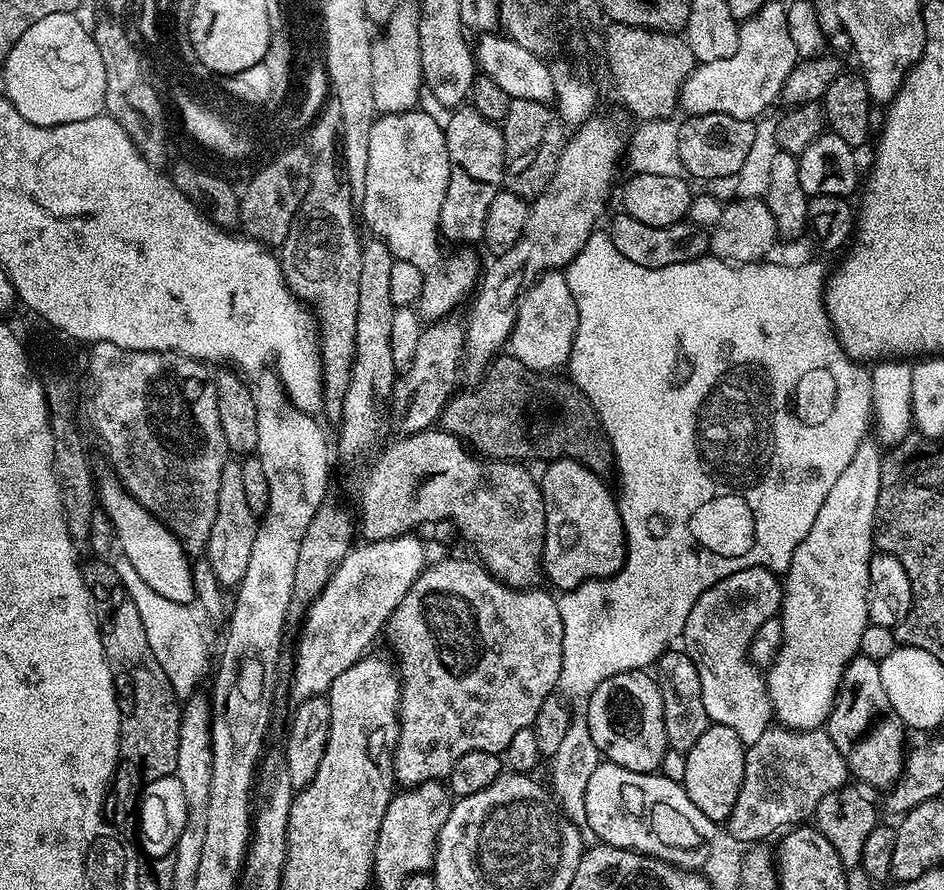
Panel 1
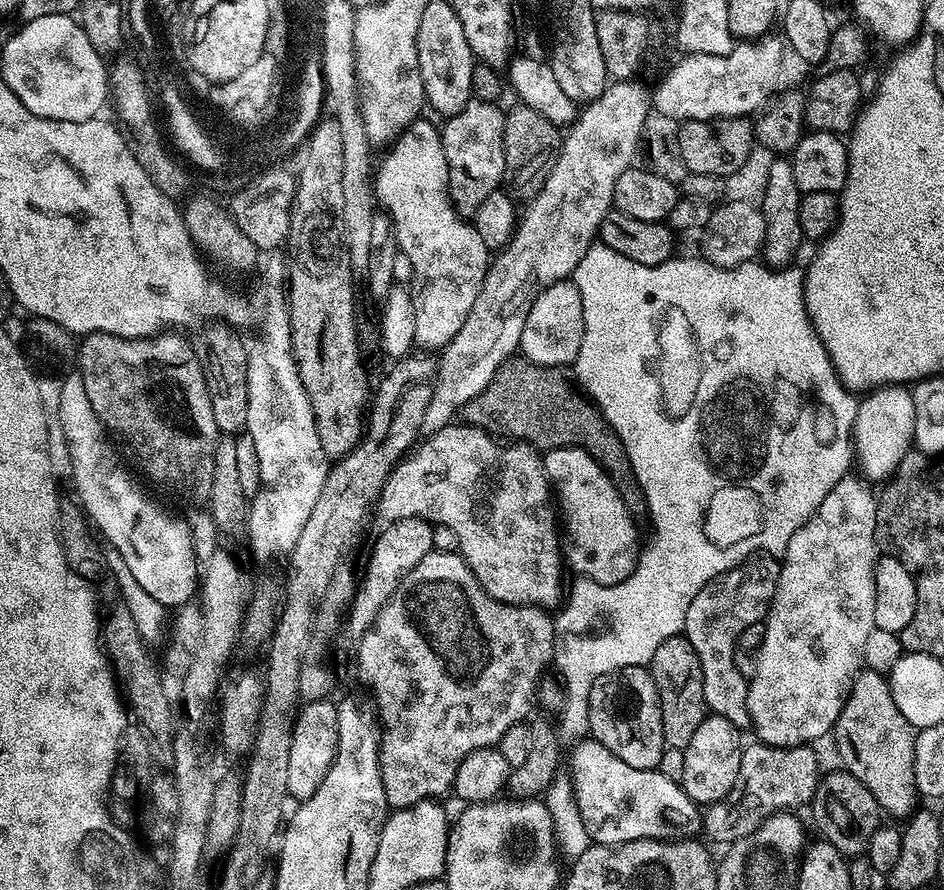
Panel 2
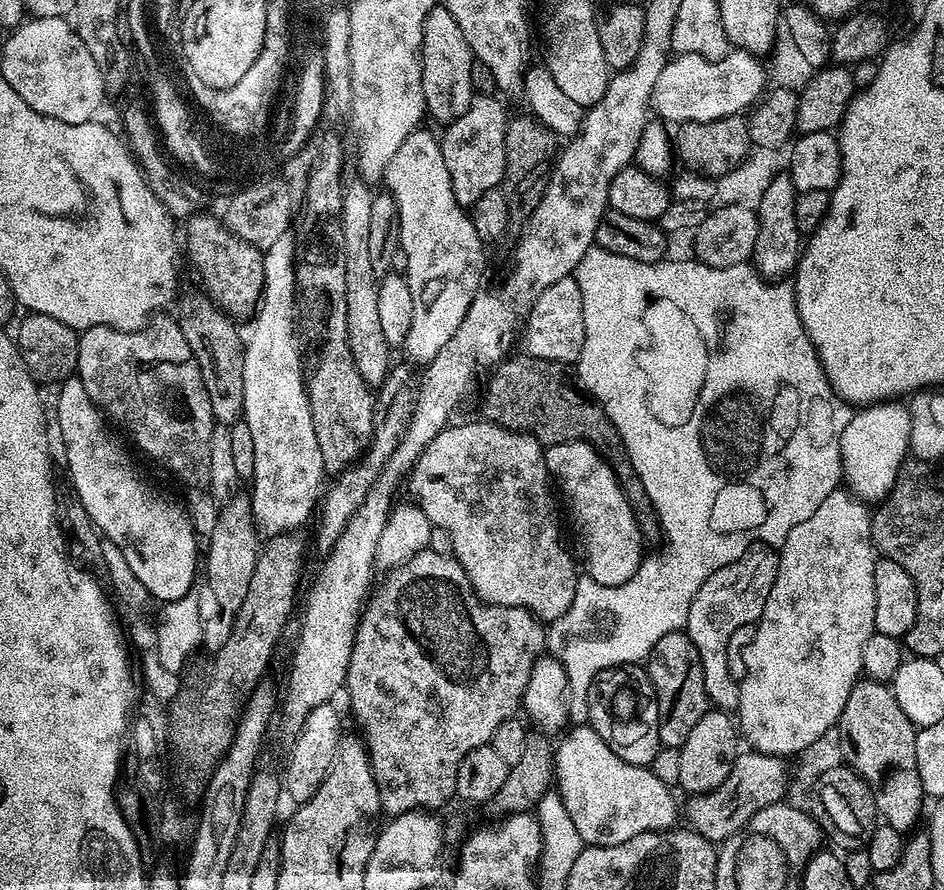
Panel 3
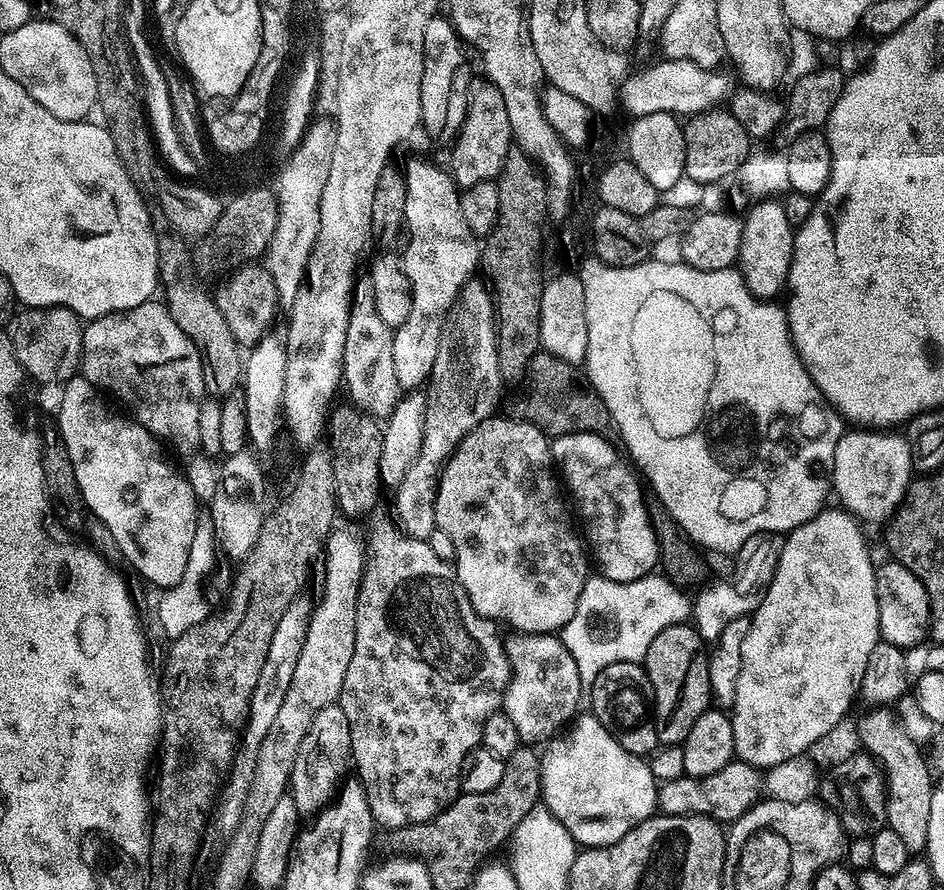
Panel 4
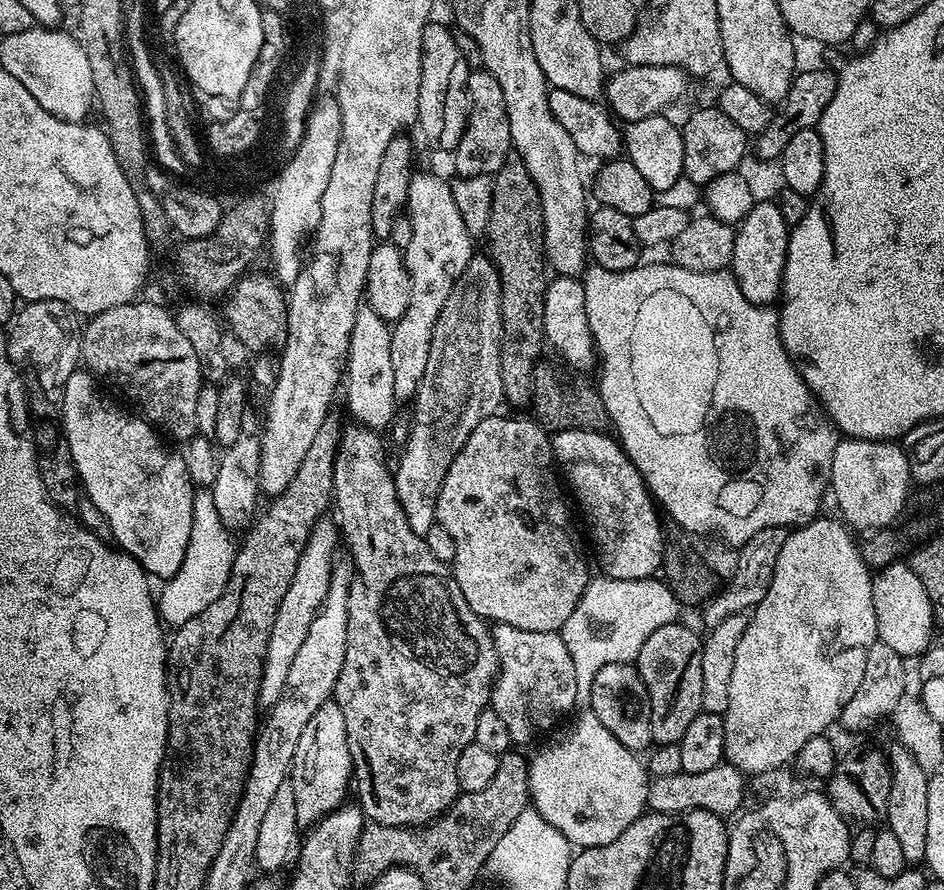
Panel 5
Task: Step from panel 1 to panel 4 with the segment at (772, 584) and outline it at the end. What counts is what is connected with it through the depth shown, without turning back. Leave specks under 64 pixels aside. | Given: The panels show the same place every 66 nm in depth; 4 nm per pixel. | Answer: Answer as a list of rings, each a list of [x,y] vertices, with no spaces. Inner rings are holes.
[[[757,534],[750,537],[738,553],[740,561],[736,564],[736,592],[732,592],[730,581],[720,580],[701,594],[700,604],[705,613],[698,613],[696,620],[694,616],[694,627],[705,642],[715,642],[722,630],[726,630],[726,626],[734,622],[734,618],[751,617],[756,611],[774,578],[774,570],[778,570],[781,543],[781,537],[776,534]]]

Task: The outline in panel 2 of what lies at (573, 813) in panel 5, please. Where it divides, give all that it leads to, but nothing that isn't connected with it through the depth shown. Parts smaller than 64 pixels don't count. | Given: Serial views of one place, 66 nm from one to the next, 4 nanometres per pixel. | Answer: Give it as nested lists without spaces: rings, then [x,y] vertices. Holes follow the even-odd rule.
[[[585,740],[572,758],[575,773],[572,780],[589,841],[598,844],[625,844],[631,840],[672,842],[685,835],[684,828],[701,827],[701,809],[677,781],[666,778],[659,770],[638,770],[634,766],[626,766],[622,758],[610,754],[610,750],[595,740]]]

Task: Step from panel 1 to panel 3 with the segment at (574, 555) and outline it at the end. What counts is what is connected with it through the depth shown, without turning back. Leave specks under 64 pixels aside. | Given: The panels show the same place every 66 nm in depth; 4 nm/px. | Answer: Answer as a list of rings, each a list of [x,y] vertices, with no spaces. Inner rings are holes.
[[[581,440],[547,445],[544,461],[549,477],[558,485],[559,495],[561,492],[568,499],[572,532],[576,535],[574,552],[582,565],[583,575],[602,586],[625,584],[639,570],[646,555],[646,543],[614,470]]]

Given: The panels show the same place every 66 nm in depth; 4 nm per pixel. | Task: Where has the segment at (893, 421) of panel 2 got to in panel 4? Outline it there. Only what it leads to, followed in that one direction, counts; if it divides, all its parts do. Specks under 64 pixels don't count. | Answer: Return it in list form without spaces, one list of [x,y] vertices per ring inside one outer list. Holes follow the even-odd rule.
[[[856,428],[840,436],[834,450],[833,493],[845,511],[856,519],[885,523],[900,507],[911,484],[914,465],[907,437],[872,428]]]

